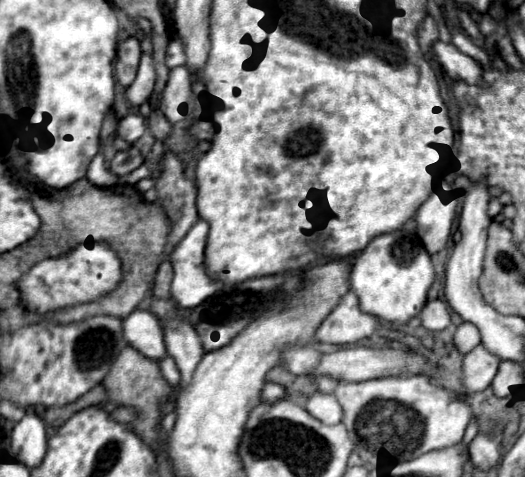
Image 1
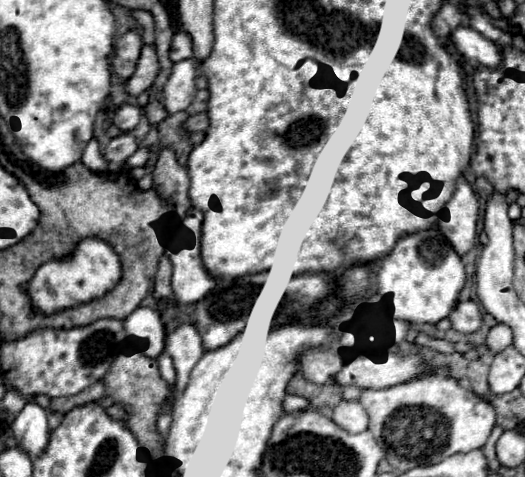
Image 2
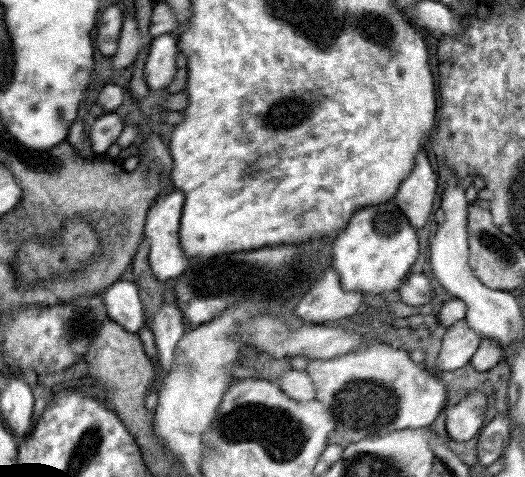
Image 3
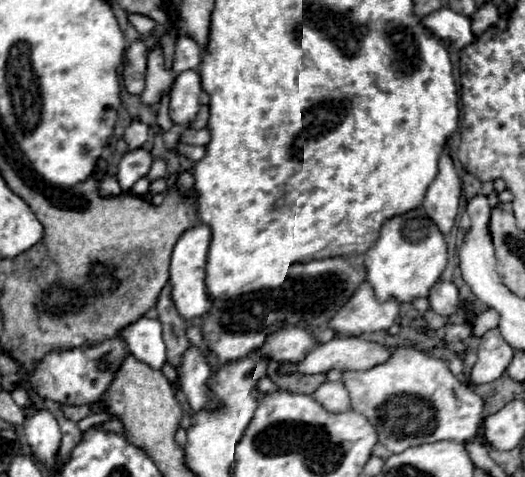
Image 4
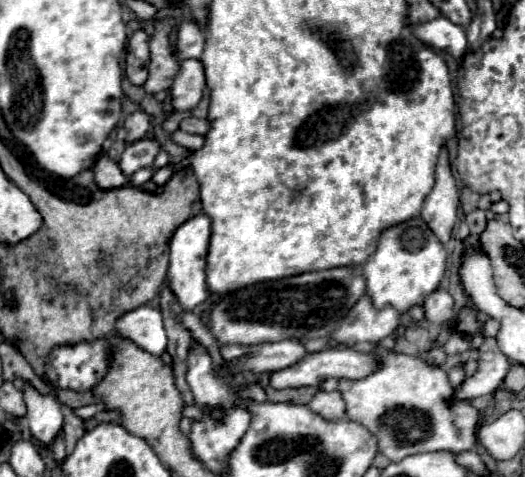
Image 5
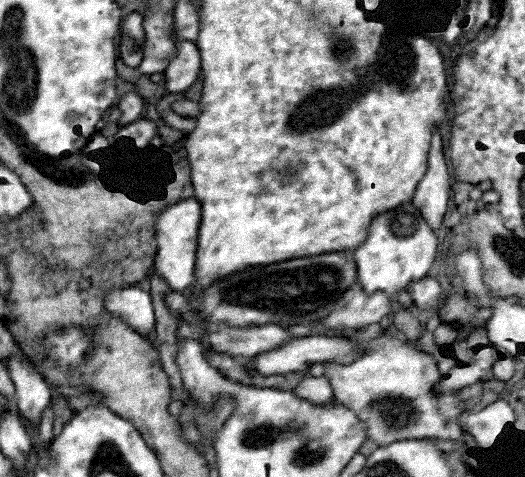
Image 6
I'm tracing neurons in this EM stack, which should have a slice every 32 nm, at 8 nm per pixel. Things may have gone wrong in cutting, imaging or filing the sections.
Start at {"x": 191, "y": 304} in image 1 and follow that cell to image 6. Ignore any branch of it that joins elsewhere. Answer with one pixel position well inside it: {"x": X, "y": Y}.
{"x": 176, "y": 226}

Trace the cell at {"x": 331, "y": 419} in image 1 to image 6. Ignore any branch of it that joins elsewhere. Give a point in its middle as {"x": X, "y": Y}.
{"x": 316, "y": 391}

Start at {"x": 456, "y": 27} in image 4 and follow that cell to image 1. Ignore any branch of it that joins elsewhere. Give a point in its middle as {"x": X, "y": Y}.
{"x": 459, "y": 67}

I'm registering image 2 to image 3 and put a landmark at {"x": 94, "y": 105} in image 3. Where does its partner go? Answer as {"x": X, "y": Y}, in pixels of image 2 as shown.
{"x": 109, "y": 126}

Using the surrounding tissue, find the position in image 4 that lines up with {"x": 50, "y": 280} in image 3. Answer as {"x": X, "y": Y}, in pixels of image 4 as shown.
{"x": 73, "y": 319}

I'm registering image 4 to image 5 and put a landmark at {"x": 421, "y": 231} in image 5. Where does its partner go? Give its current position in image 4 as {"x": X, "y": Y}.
{"x": 423, "y": 221}

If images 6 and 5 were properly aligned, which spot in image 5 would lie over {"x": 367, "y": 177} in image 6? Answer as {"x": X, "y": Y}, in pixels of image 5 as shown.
{"x": 375, "y": 190}

